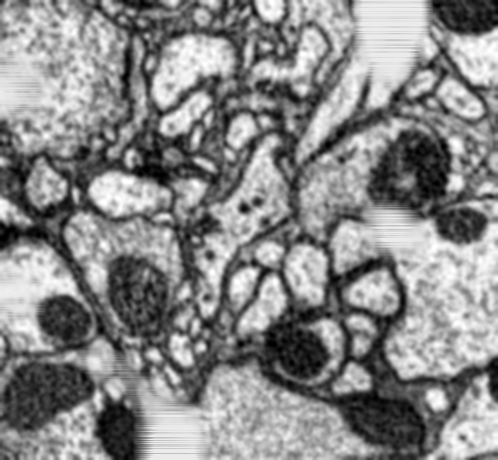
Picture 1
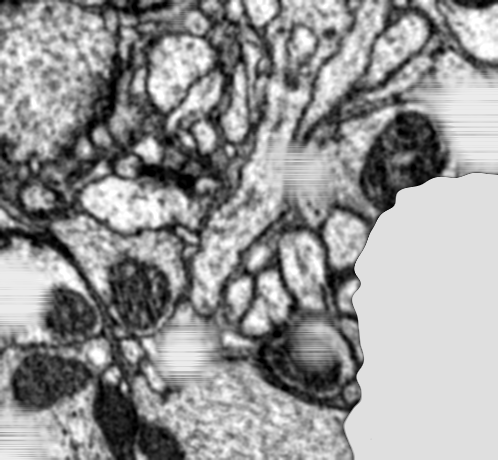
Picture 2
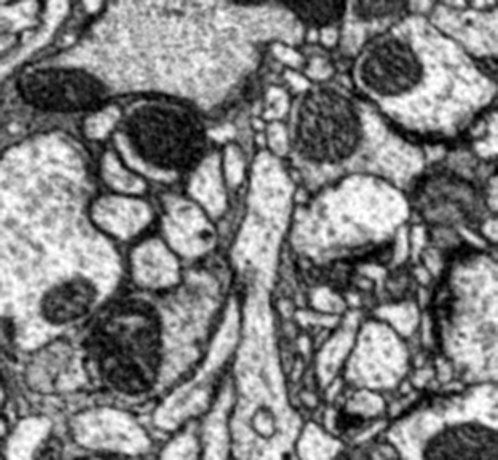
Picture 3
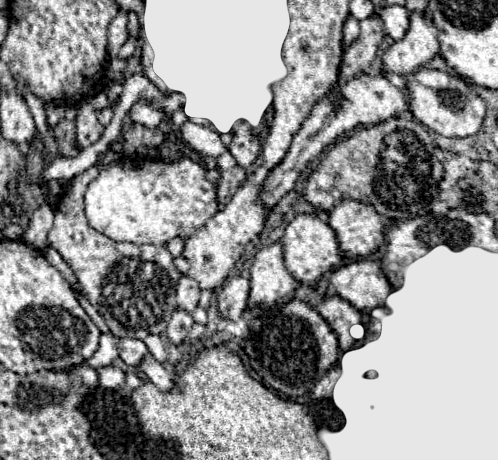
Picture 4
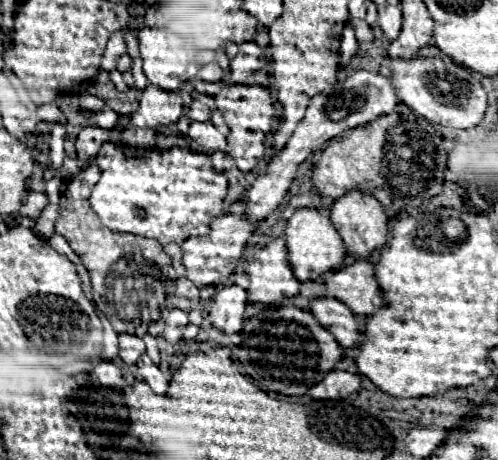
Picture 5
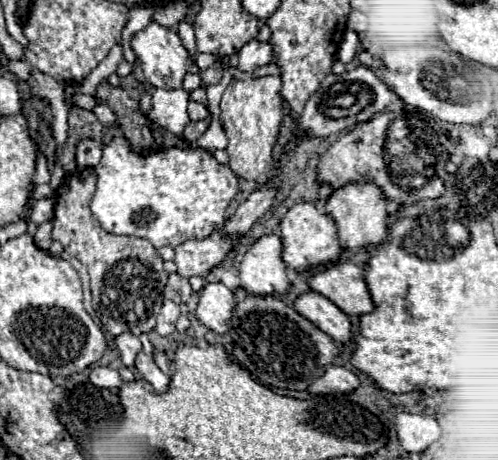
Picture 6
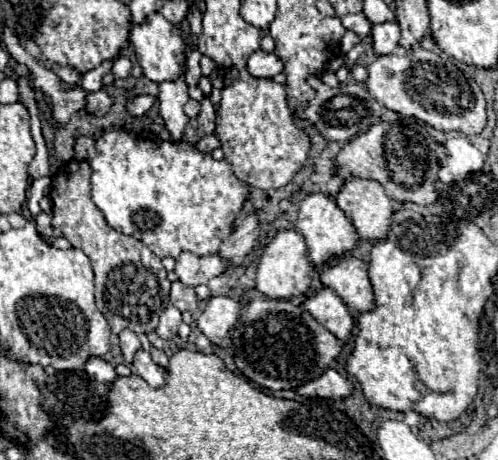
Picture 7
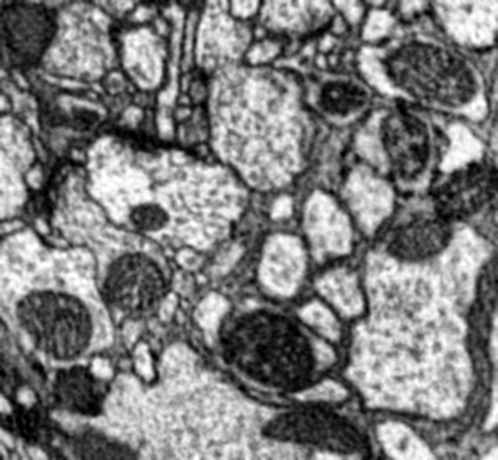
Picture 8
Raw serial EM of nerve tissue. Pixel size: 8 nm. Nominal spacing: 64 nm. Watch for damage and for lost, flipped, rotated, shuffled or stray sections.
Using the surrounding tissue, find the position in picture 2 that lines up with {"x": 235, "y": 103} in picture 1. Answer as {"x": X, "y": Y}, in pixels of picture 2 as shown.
{"x": 233, "y": 103}

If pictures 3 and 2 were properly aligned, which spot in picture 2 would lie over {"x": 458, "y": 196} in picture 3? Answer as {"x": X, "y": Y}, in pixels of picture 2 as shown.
{"x": 29, "y": 187}

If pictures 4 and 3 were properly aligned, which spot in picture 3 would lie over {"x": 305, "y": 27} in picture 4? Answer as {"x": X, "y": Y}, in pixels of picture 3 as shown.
{"x": 270, "y": 438}

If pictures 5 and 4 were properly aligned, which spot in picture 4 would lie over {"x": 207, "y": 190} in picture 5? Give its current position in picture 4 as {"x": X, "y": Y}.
{"x": 209, "y": 192}

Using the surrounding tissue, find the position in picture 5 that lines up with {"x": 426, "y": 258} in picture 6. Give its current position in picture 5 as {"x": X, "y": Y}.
{"x": 424, "y": 254}

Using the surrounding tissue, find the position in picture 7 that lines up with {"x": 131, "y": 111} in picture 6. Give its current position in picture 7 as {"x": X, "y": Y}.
{"x": 130, "y": 106}

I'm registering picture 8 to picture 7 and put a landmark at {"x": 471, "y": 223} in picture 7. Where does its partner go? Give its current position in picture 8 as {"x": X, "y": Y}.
{"x": 470, "y": 219}

